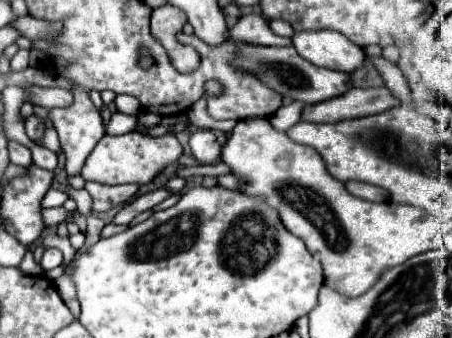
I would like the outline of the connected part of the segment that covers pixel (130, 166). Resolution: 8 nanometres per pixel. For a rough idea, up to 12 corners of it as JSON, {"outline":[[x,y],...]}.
{"outline":[[105,135],[81,175],[151,183],[183,153],[175,135]]}

